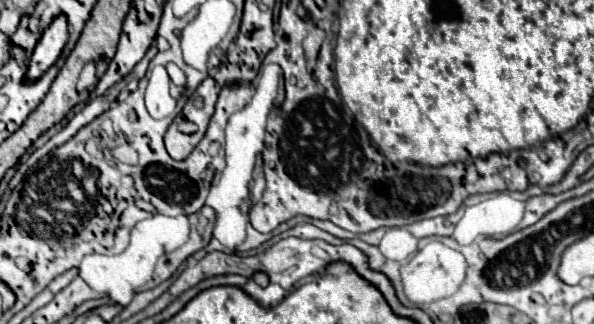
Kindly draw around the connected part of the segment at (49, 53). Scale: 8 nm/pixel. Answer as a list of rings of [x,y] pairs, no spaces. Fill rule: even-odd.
[[[57,16],[51,26],[43,32],[43,36],[39,38],[35,50],[33,50],[33,56],[31,56],[31,62],[27,66],[27,72],[25,72],[25,82],[35,82],[49,66],[55,64],[55,60],[59,58],[65,42],[69,38],[69,32],[67,32],[67,20],[65,16]]]

